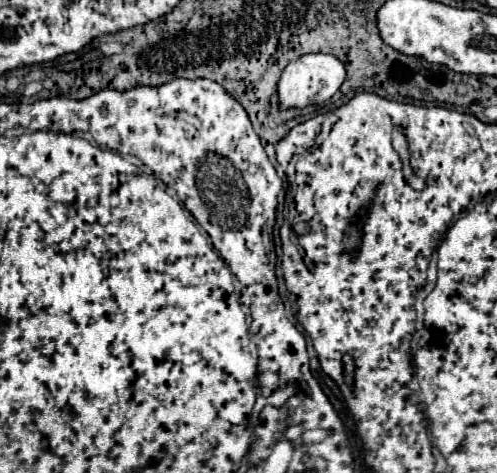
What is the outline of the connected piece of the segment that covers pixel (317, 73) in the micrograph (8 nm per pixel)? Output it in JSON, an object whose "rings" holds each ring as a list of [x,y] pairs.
{"rings":[[[325,53],[303,55],[297,61],[291,61],[281,73],[281,79],[277,85],[277,101],[279,101],[277,107],[279,111],[285,111],[285,109],[295,109],[295,107],[301,109],[307,105],[323,103],[339,91],[343,81],[345,81],[345,67],[337,57],[325,55]]]}

